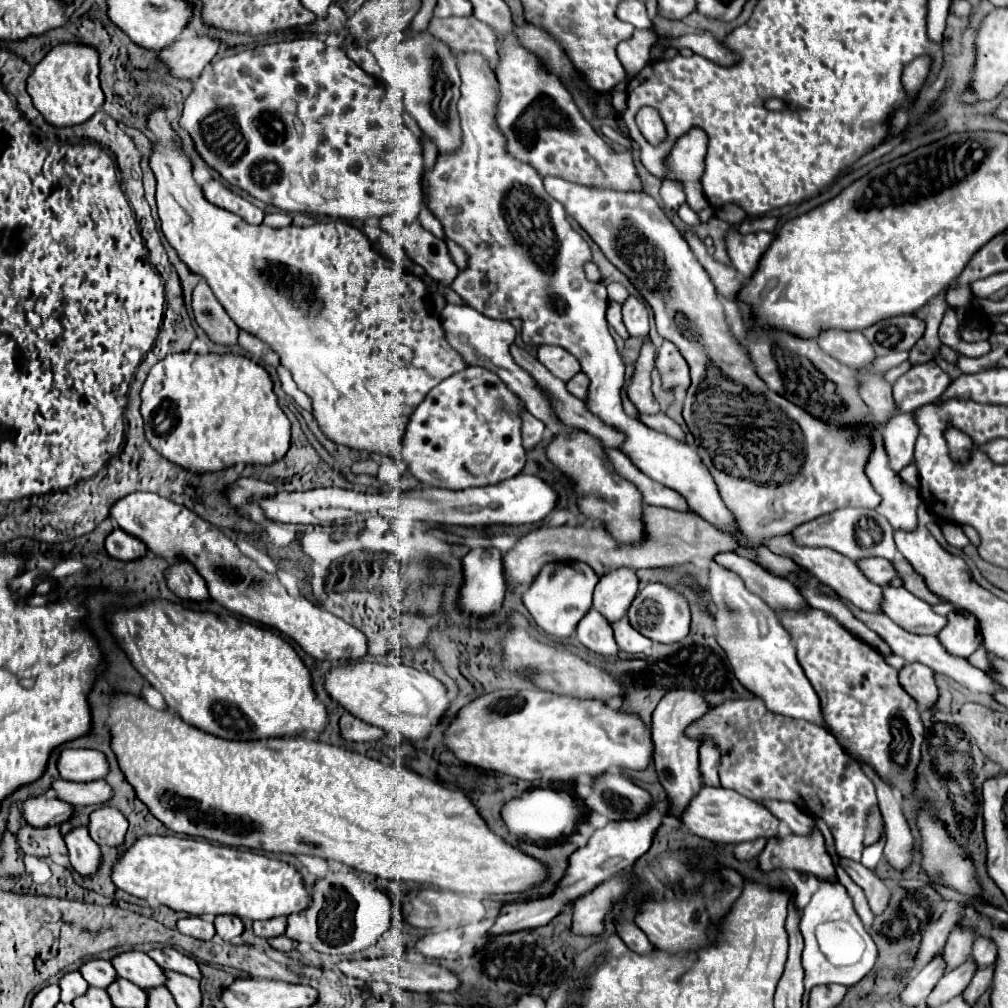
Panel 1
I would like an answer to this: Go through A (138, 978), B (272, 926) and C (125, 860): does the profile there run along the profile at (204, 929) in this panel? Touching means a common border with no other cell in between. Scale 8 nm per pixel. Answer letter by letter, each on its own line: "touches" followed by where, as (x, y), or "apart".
A: apart
B: apart
C: touches (199, 916)

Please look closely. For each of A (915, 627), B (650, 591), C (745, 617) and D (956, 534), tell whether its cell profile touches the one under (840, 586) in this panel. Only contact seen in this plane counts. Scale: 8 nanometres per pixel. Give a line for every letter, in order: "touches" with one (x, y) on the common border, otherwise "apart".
A: touches (880, 598)
B: apart
C: apart
D: apart

